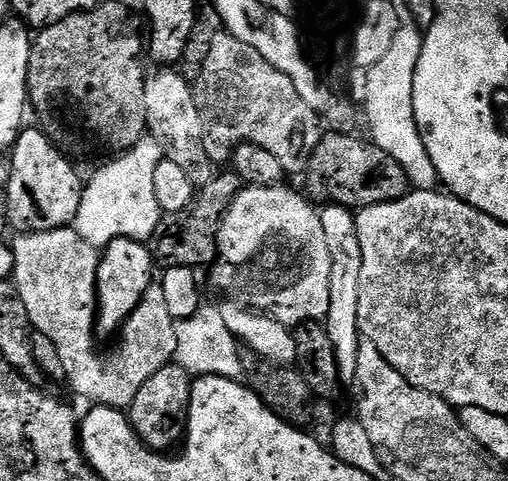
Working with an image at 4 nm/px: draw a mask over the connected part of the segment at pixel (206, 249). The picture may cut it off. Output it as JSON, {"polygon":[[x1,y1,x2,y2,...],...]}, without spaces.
{"polygon":[[231,171,225,173,217,172,210,179,210,183,199,186,198,192,192,202,182,211,165,213,161,216,160,225,154,234,154,253,168,265,178,267,205,267,211,266,216,260,218,251,218,235,220,225,224,217,230,211,234,199,239,195,240,190,245,188,243,179]]}

